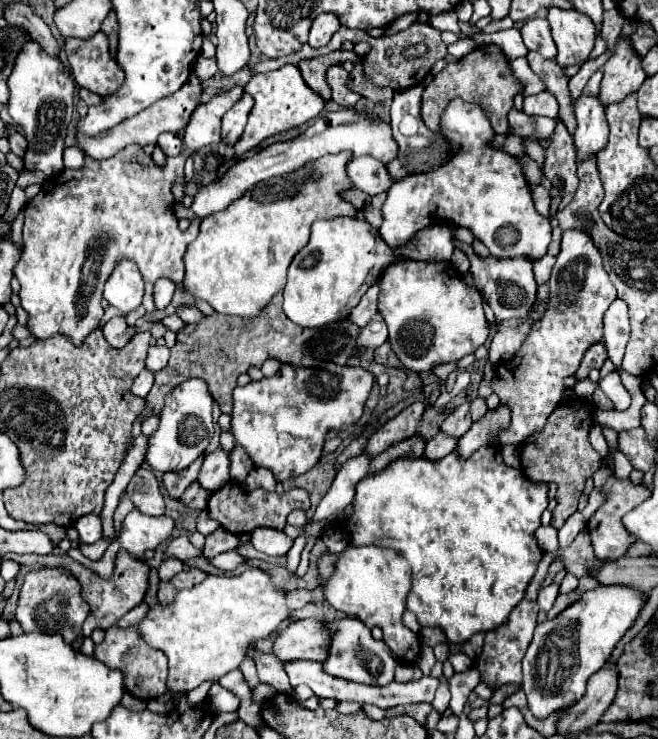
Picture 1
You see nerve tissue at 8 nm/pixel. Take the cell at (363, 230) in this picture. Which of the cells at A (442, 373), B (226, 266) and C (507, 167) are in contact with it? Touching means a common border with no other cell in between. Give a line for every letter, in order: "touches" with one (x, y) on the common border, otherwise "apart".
A: apart
B: touches (308, 242)
C: touches (384, 240)

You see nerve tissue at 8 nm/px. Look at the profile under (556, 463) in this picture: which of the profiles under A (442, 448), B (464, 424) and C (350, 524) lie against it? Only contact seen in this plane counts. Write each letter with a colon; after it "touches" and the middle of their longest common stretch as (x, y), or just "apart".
A: apart
B: apart
C: touches (531, 478)

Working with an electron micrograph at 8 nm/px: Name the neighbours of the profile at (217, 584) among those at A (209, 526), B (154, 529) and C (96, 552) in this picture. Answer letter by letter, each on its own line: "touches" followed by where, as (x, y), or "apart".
A: apart
B: apart
C: apart

